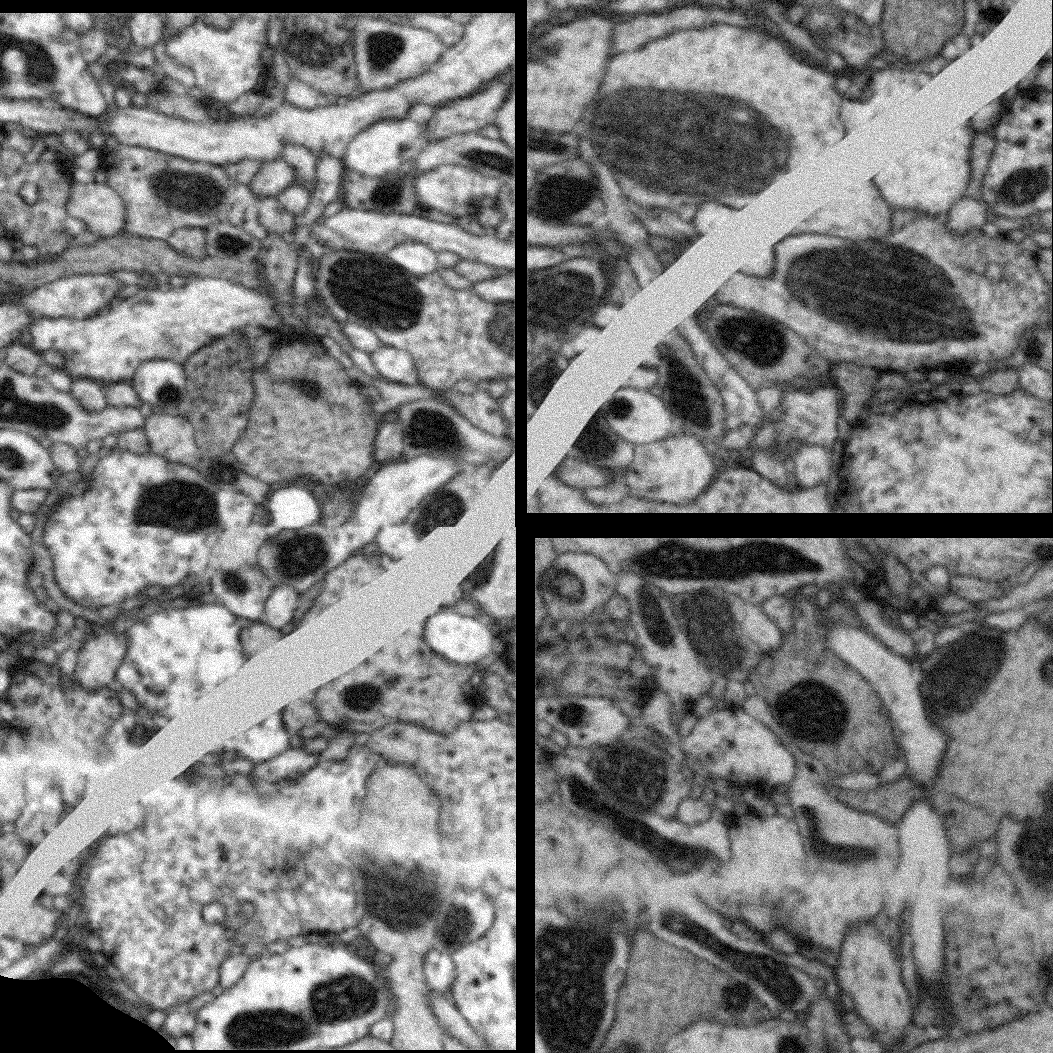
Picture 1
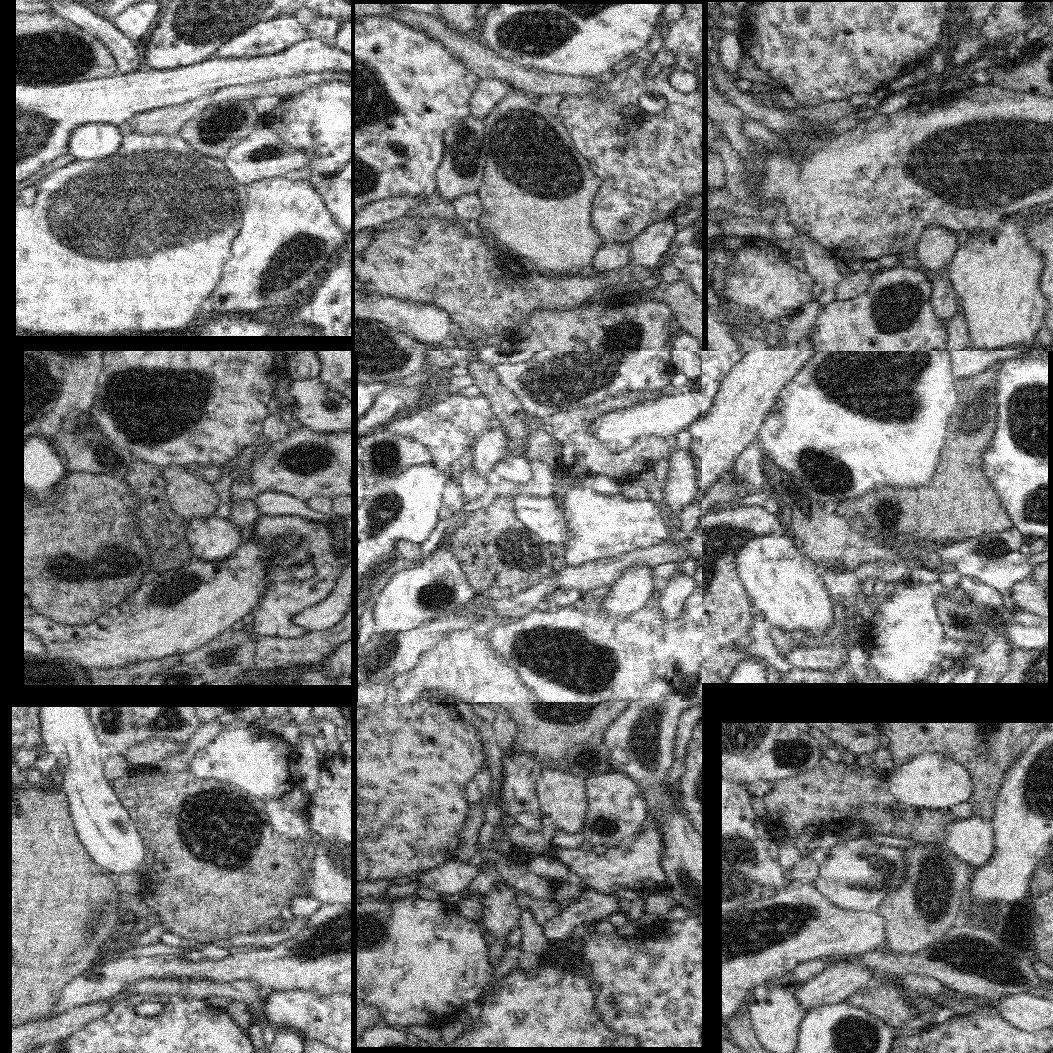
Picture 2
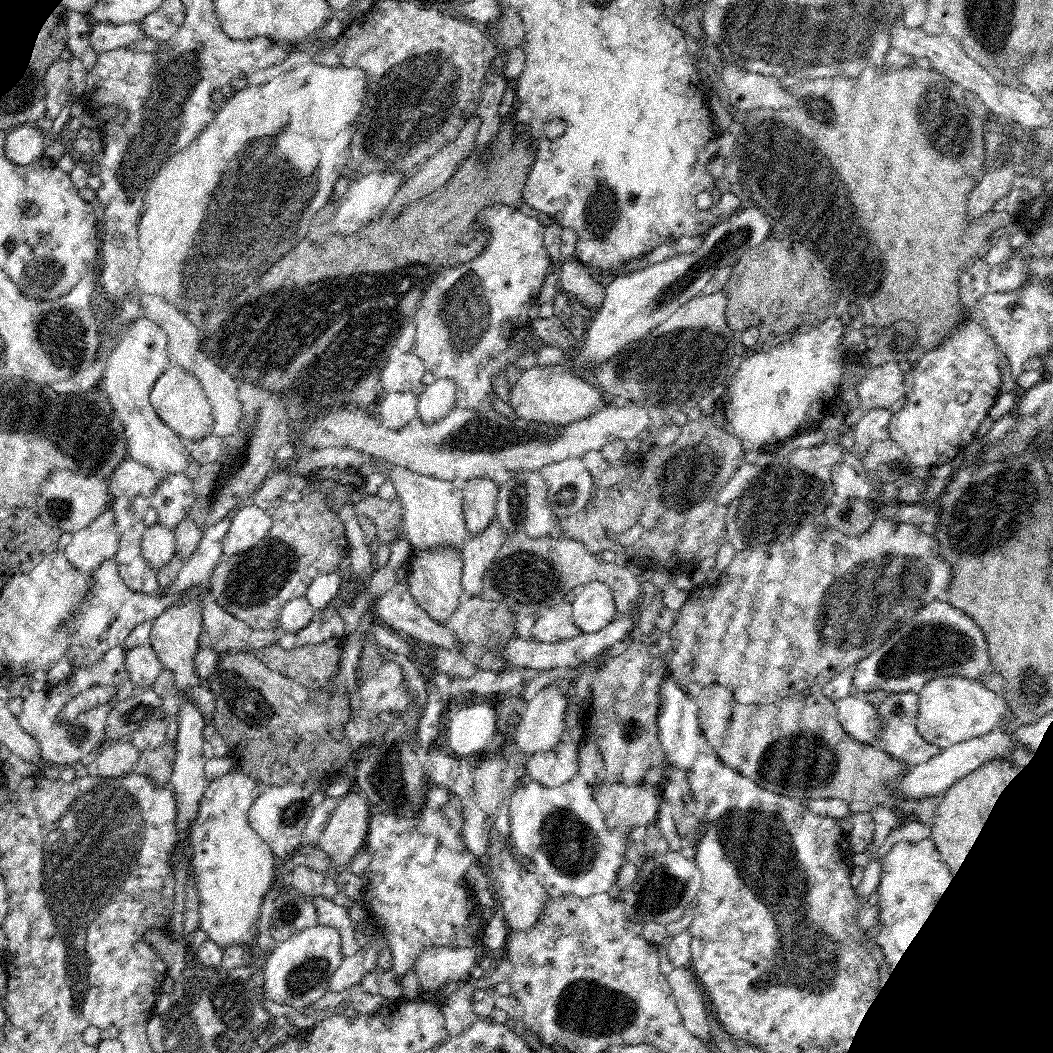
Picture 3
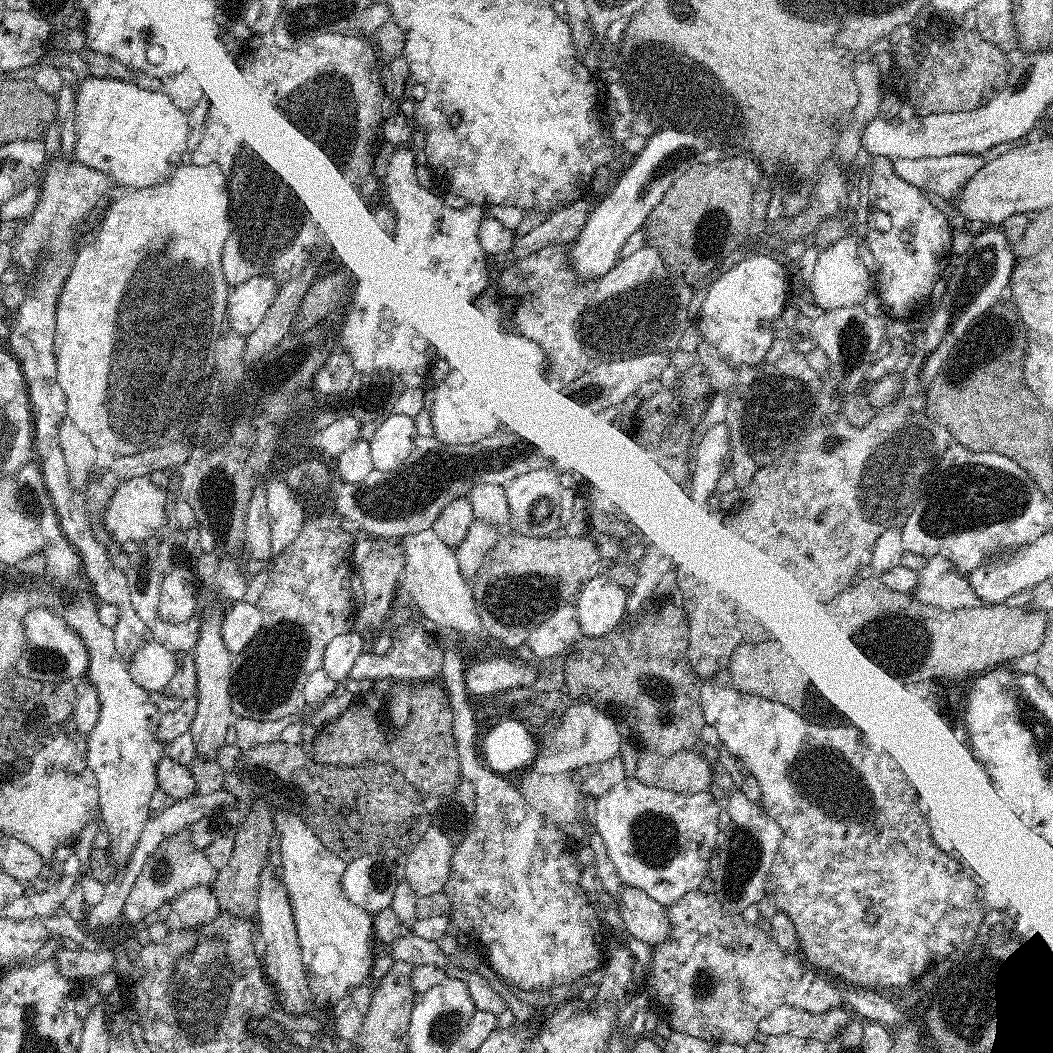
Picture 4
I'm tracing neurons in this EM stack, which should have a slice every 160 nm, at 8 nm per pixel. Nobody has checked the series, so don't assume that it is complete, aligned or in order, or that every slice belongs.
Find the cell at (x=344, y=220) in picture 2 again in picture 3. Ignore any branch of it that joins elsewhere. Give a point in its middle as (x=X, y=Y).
(x=157, y=547)

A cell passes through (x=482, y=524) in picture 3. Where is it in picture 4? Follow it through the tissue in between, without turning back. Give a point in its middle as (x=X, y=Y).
(x=451, y=525)

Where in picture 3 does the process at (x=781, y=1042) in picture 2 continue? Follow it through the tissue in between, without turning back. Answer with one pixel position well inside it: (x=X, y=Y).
(x=554, y=395)

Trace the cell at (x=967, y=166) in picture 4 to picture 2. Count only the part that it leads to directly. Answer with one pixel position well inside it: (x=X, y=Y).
(x=824, y=658)

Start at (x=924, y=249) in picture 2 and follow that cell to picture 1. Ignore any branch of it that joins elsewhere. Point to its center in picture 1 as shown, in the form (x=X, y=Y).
(x=968, y=213)

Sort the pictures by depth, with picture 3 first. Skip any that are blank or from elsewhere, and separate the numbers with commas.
3, 4, 1, 2

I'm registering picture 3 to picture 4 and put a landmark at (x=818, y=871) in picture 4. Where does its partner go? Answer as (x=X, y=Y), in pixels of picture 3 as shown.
(x=726, y=929)

